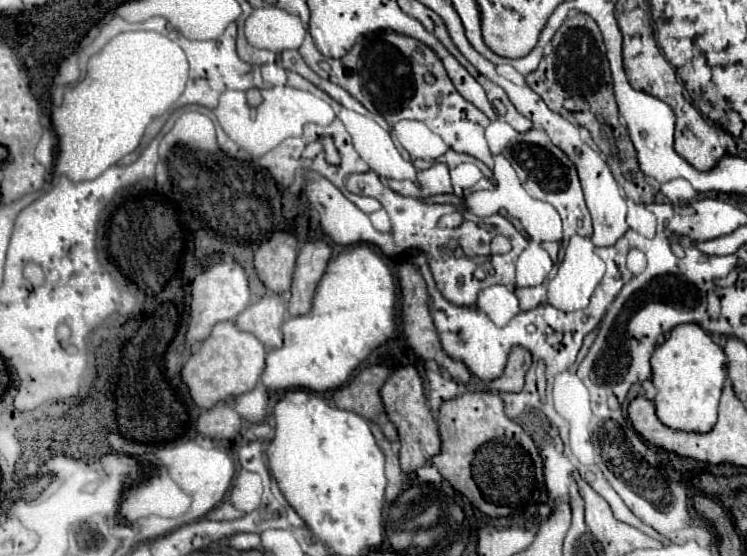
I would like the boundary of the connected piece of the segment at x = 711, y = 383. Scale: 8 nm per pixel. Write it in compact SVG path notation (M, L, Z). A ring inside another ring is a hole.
M675 326L667 340L651 356L651 380L657 390L653 398L657 418L673 430L699 434L709 432L717 422L717 404L723 390L723 380L727 376L725 362L727 358L723 350L701 326Z

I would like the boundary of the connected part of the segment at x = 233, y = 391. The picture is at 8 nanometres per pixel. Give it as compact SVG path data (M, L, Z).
M219 322L209 338L191 354L187 364L183 366L181 378L189 388L193 402L199 408L211 408L219 400L227 400L227 396L239 396L255 388L259 376L265 368L265 346L249 332L237 330L233 322Z

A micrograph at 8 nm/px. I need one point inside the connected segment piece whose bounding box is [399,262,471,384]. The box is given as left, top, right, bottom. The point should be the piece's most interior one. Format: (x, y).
(421, 335)

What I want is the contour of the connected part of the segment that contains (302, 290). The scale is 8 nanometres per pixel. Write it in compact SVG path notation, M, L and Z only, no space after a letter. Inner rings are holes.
M325 240L307 242L301 248L297 256L293 284L291 284L291 300L289 300L291 316L303 316L311 310L315 288L327 268L329 258L331 258L331 248Z

